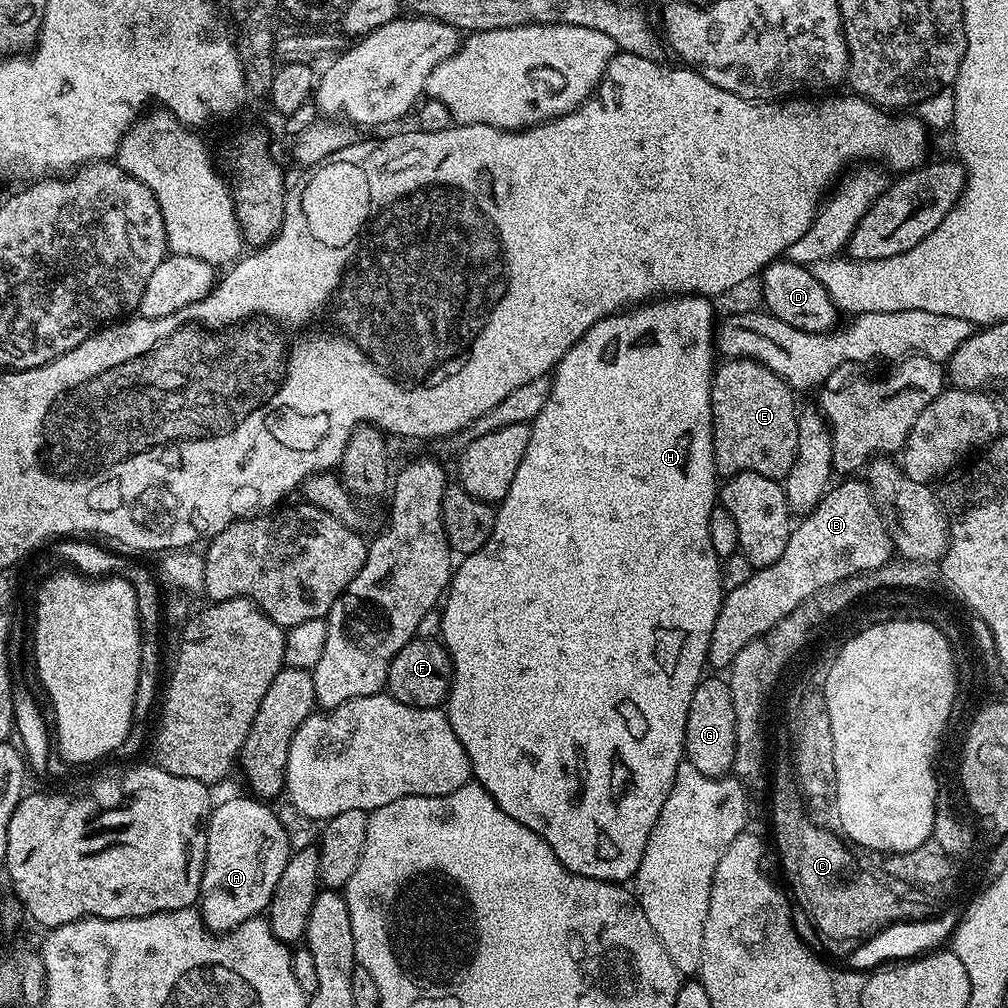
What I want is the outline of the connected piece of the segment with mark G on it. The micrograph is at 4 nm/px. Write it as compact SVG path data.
M709 675L701 679L694 690L694 698L690 702L690 710L686 718L686 738L684 751L687 763L698 766L702 774L707 776L726 776L732 772L734 762L734 702L728 689L727 679Z

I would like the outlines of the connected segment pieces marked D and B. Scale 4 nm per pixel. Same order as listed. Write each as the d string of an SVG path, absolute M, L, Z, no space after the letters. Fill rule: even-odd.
M790 259L773 260L758 277L760 292L764 295L763 307L769 316L778 318L803 332L830 332L837 327L838 309L826 294L822 282L814 278L811 267L796 264Z
M844 478L840 485L837 483L835 486L829 487L828 491L824 493L824 497L818 502L818 506L813 510L811 514L803 517L793 527L792 531L788 533L788 541L786 542L786 550L782 550L782 558L778 558L778 562L774 562L770 566L765 568L758 568L753 571L750 578L746 578L746 582L742 582L742 586L738 586L738 590L730 590L723 597L720 613L716 619L716 625L714 626L714 634L710 638L710 646L708 647L708 664L711 667L727 670L730 666L730 662L734 662L734 654L738 654L738 650L742 650L742 646L746 646L751 640L758 640L768 634L769 630L783 618L783 616L791 616L795 610L795 607L806 599L810 598L818 590L822 590L823 587L836 584L842 579L848 579L851 576L856 576L864 572L873 572L882 565L889 563L893 559L894 549L892 547L892 538L888 535L888 527L884 525L884 520L880 516L880 511L876 509L876 503L872 497L872 492L868 489L867 483L863 479L852 480L856 478Z

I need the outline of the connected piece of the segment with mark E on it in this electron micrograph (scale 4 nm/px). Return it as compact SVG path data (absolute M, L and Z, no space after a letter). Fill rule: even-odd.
M728 358L712 378L712 445L721 477L757 472L772 480L787 476L796 457L798 407L794 389L757 360Z

